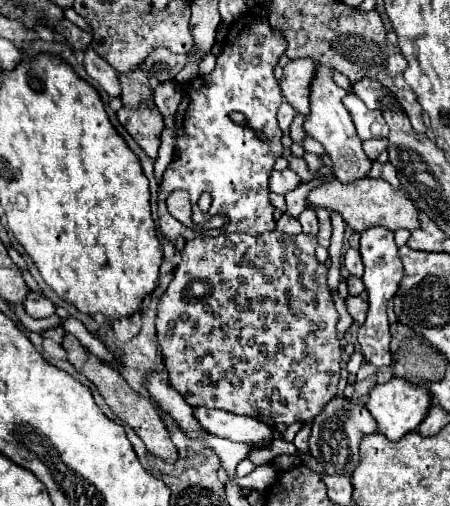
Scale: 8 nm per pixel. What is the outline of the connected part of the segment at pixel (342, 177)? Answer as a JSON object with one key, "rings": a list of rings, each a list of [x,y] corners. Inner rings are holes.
{"rings":[[[318,64],[316,78],[314,78],[310,90],[312,90],[312,94],[310,94],[310,104],[312,106],[310,106],[310,114],[304,122],[306,134],[310,134],[314,140],[318,140],[324,146],[326,154],[332,160],[332,172],[342,184],[348,184],[356,178],[366,178],[368,172],[370,172],[372,162],[368,160],[368,156],[362,150],[362,140],[356,134],[352,116],[346,110],[346,106],[342,104],[342,98],[346,96],[346,92],[334,84],[332,70]]]}

